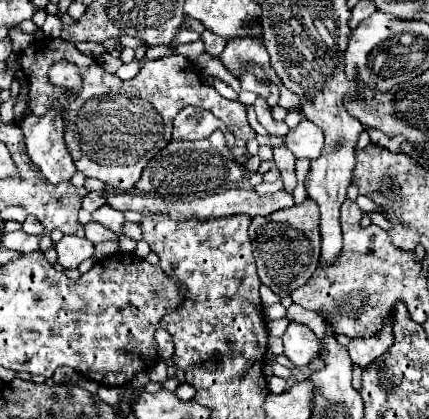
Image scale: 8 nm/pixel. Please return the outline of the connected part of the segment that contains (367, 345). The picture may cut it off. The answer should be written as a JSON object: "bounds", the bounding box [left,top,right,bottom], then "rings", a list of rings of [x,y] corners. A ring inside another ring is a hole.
{"bounds":[348,310,394,368],"rings":[[[394,310],[384,320],[380,334],[374,334],[368,338],[352,338],[348,344],[348,354],[350,354],[352,362],[358,364],[360,368],[366,368],[374,358],[382,356],[394,342],[392,326],[394,326]]]}

